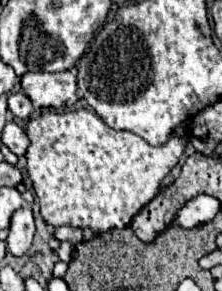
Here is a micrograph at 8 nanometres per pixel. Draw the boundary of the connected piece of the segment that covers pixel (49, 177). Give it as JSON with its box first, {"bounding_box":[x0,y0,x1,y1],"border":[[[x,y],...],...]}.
{"bounding_box":[27,110,187,232],"border":[[[75,110],[75,112],[45,112],[33,120],[29,120],[29,126],[27,126],[27,136],[31,140],[31,146],[27,148],[27,170],[29,170],[29,178],[33,180],[33,190],[39,198],[39,208],[41,208],[41,216],[43,220],[53,226],[53,228],[59,228],[59,226],[89,226],[93,228],[95,232],[105,232],[105,230],[111,230],[111,228],[125,228],[129,226],[129,222],[133,220],[133,216],[159,192],[161,188],[161,180],[169,174],[169,170],[179,162],[181,154],[183,154],[183,148],[185,148],[185,142],[187,138],[179,138],[179,136],[169,136],[169,142],[163,144],[163,146],[151,146],[147,144],[143,138],[139,138],[137,134],[133,132],[121,132],[121,130],[113,130],[111,126],[107,126],[93,110]]]}

